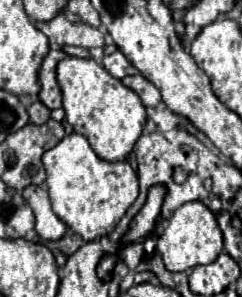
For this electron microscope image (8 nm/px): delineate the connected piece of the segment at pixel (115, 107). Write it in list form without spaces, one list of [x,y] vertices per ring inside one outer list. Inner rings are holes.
[[[64,58],[58,64],[58,84],[64,96],[62,108],[66,110],[66,122],[74,132],[84,134],[92,150],[106,162],[126,160],[146,124],[146,108],[140,96],[112,78],[92,58]]]

